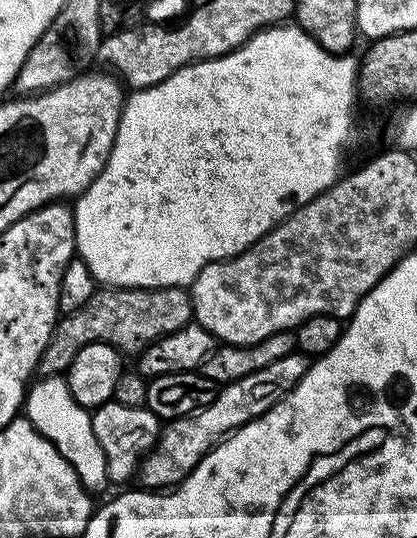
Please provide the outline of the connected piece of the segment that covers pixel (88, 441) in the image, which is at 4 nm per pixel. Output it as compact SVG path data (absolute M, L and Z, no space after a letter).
M40 376L28 388L25 394L25 417L31 421L37 432L72 465L73 471L77 473L87 490L94 491L108 486L104 452L93 433L91 413L81 408L77 399L73 399L62 376Z

